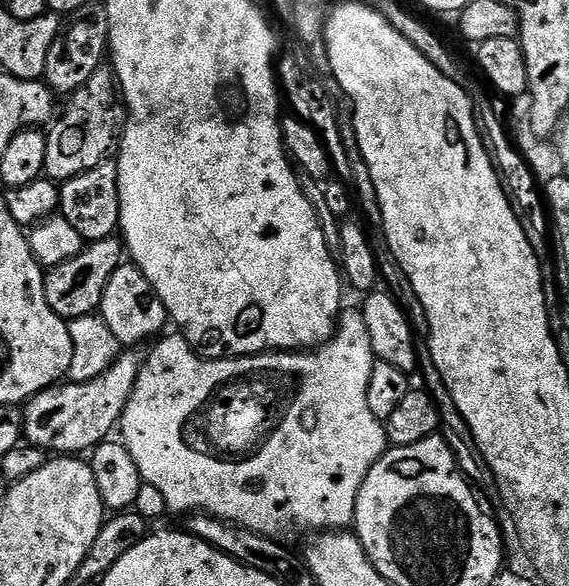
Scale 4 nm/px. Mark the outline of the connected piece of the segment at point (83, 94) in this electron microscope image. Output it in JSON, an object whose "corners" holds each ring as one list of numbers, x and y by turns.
{"corners":[[108,67,94,71,92,78,67,98,68,106,65,109,63,106,59,116,47,126,44,171,51,180,57,183,69,181,90,171,90,167,98,167,117,152,126,110,123,100,114,101,112,89,115,85,108,85,112,73]]}

